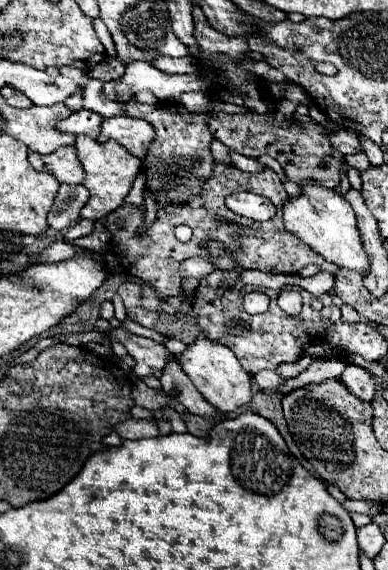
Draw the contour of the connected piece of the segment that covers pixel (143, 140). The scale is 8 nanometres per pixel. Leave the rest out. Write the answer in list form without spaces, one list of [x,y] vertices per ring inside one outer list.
[[[124,115],[110,117],[110,119],[104,119],[98,141],[108,141],[108,139],[114,139],[122,147],[126,147],[132,155],[142,157],[146,155],[152,139],[156,139],[156,129],[142,119],[124,117]]]

